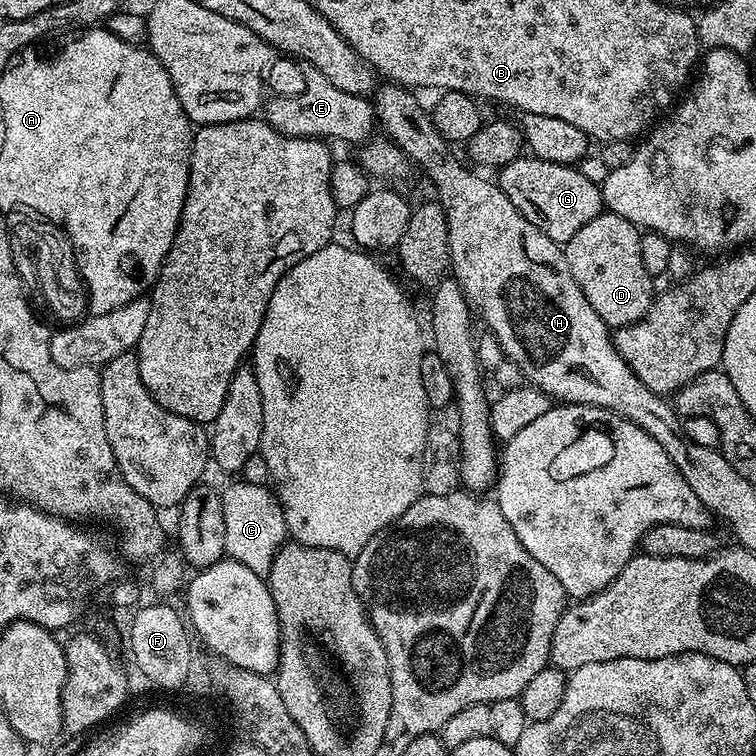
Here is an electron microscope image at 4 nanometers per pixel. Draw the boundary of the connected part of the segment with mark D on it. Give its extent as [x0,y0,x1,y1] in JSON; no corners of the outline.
[563,210,654,330]

